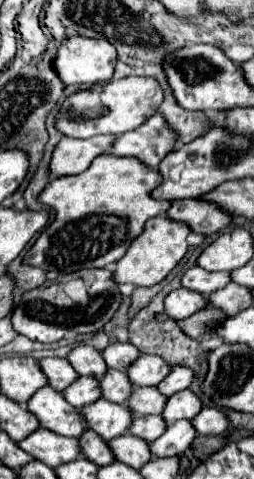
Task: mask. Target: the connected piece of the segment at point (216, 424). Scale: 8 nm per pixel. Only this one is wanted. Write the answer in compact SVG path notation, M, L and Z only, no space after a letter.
M216 406L202 408L202 412L192 420L192 424L194 424L196 432L202 434L202 436L224 434L230 428L230 422L228 422L226 414L220 408L216 408Z

